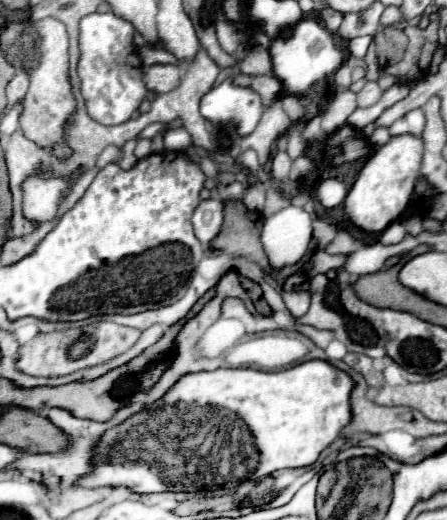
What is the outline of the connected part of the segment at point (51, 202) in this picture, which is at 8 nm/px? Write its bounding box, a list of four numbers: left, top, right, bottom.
[23,174,71,224]

